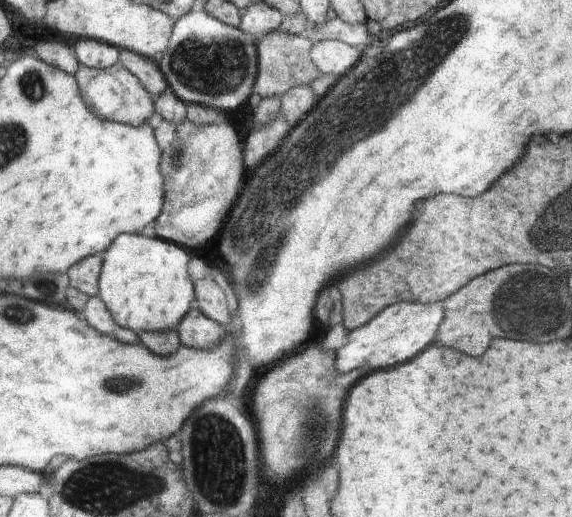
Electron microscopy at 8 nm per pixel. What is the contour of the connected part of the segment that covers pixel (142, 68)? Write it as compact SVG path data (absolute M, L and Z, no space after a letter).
M121 49L119 64L137 76L150 95L157 97L166 91L167 81L157 66L156 60L146 59L128 49Z

